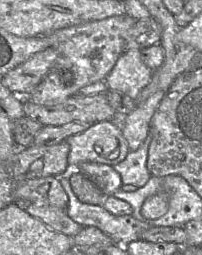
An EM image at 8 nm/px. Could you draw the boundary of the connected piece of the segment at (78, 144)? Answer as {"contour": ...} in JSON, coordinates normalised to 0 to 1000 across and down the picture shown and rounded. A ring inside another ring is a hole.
{"contour":[[[589,467],[446,486],[421,514],[322,549],[347,573],[337,643],[351,667],[411,635],[564,651],[624,620],[644,584],[574,475]]]}

